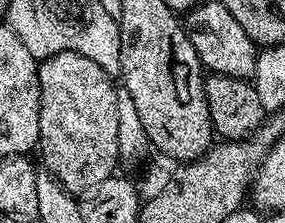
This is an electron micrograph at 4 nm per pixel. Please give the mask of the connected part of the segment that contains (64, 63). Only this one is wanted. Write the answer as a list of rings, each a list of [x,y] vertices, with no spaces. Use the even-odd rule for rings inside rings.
[[[66,51],[39,63],[39,142],[38,154],[43,154],[42,166],[55,176],[55,179],[75,197],[91,191],[101,181],[112,178],[116,174],[115,163],[120,162],[117,145],[117,87],[113,85],[112,76],[97,65],[97,61],[89,61],[89,57],[81,57],[81,53]]]

